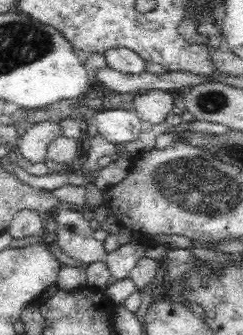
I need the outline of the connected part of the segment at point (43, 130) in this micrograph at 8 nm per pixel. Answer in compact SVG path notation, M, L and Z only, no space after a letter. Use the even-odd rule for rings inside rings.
M41 122L28 128L19 138L18 151L30 164L48 163L46 152L55 138L63 135L59 122Z

